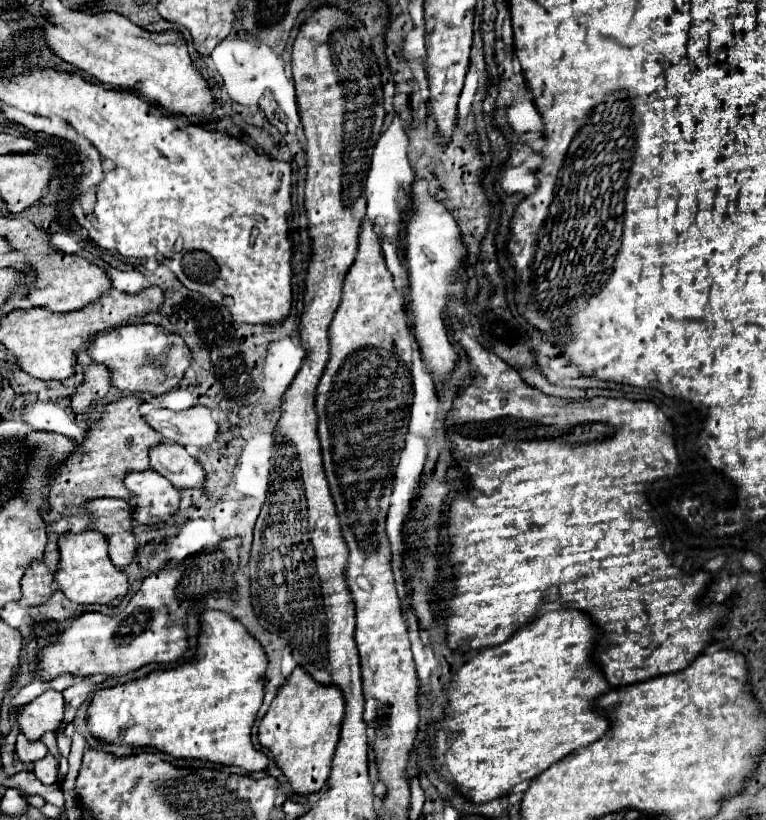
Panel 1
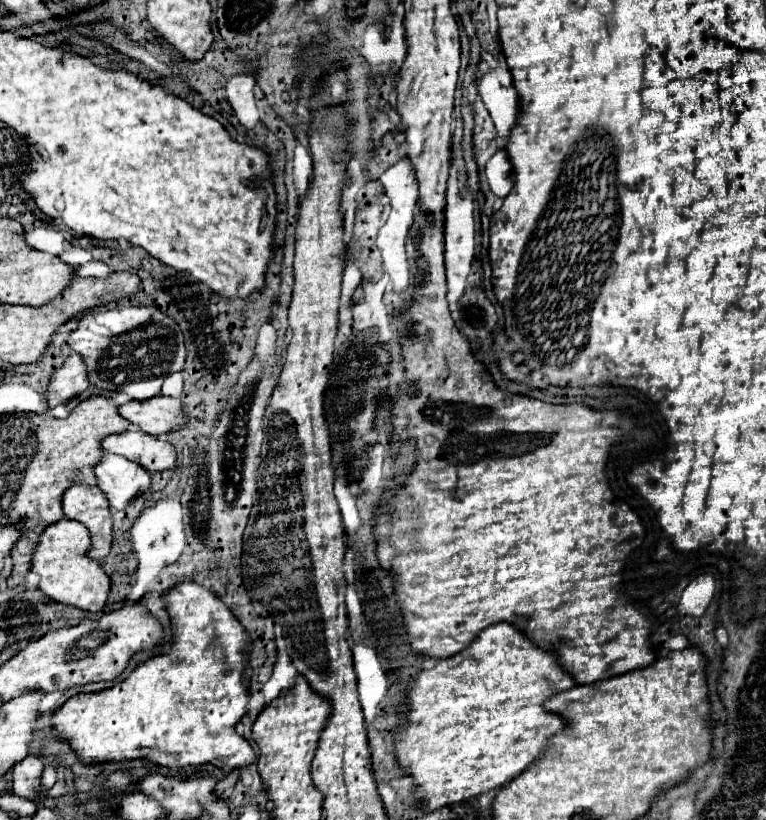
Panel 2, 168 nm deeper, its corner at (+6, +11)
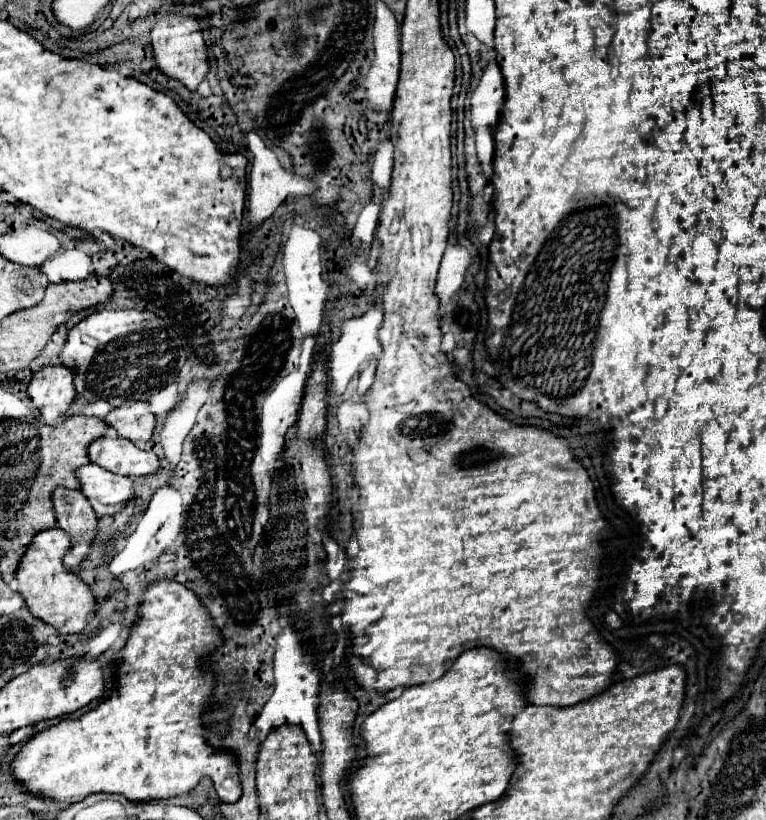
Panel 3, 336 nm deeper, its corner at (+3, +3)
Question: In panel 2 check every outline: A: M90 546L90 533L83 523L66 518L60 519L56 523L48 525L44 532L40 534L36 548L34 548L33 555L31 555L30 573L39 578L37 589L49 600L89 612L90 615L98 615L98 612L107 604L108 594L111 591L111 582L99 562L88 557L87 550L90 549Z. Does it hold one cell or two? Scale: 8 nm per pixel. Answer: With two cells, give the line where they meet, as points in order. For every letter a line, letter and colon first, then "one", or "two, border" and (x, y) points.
A: one

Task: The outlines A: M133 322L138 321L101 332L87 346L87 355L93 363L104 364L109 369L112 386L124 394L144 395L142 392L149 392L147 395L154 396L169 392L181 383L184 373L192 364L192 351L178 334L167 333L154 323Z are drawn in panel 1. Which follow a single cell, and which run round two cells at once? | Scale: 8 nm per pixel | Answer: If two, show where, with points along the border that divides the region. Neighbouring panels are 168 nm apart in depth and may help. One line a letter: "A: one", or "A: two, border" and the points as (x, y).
A: one

